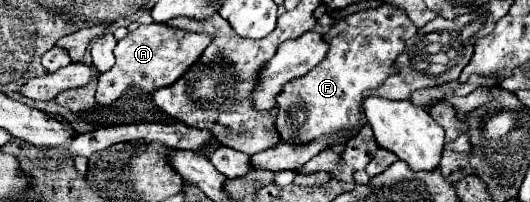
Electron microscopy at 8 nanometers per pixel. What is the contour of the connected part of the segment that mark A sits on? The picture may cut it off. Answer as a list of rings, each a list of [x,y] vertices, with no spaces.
[[[149,24],[139,26],[137,30],[129,32],[123,40],[115,46],[115,66],[99,76],[99,86],[95,100],[99,106],[109,106],[115,102],[129,86],[137,86],[143,92],[153,92],[163,86],[171,86],[209,46],[211,36],[185,32],[167,24]]]

